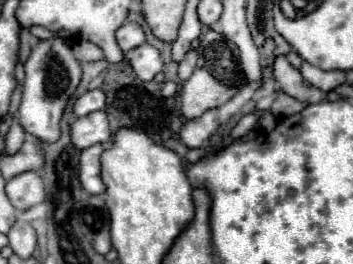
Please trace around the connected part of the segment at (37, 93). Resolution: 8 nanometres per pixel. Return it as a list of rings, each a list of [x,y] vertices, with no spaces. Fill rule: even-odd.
[[[52,36],[48,40],[38,40],[38,44],[30,50],[28,60],[24,62],[26,80],[22,90],[22,104],[18,110],[18,122],[26,132],[36,136],[42,142],[56,142],[60,136],[60,118],[64,106],[72,92],[76,90],[82,70],[76,60],[72,48],[60,36]]]

